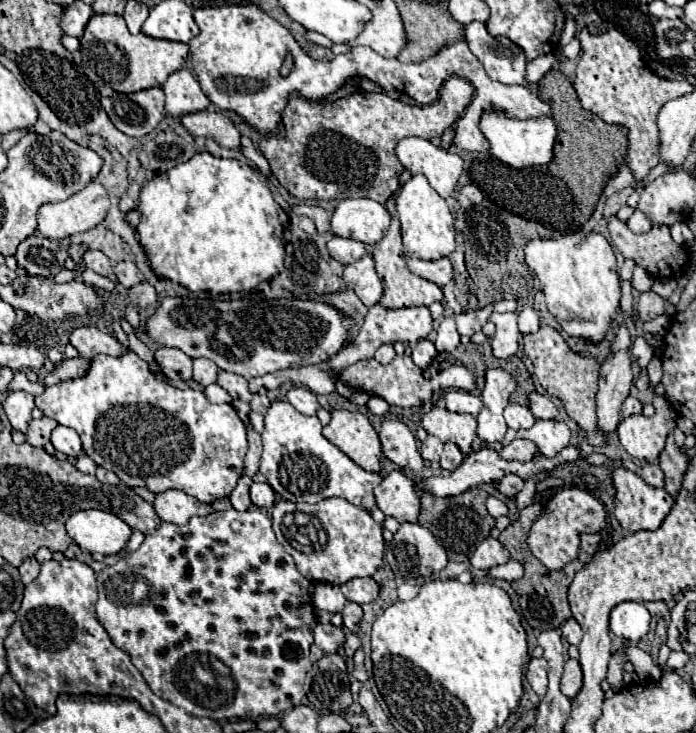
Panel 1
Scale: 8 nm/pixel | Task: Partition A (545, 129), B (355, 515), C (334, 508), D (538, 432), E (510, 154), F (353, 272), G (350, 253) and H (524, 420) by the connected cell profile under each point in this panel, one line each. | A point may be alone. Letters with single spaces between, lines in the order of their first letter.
A E
B C
D
F
G
H

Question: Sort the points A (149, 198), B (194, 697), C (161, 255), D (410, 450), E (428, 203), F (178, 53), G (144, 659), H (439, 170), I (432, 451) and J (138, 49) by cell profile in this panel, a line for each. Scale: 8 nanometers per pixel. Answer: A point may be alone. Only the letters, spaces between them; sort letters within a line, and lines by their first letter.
A C
B G
D
E
F J
H
I

